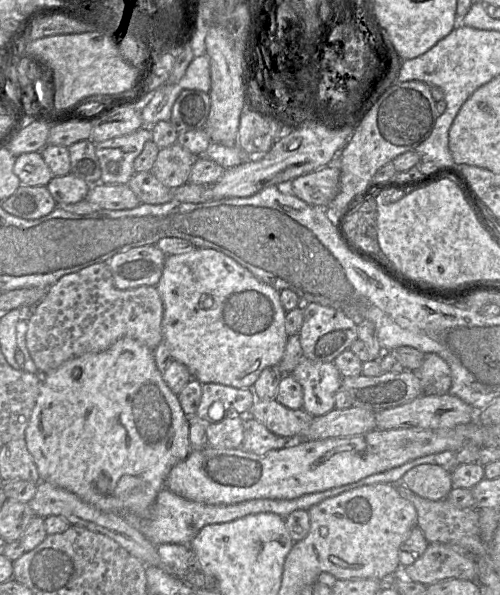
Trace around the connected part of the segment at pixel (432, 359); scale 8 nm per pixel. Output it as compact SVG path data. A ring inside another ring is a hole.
M424 353L421 367L413 371L418 376L424 395L449 393L452 377L448 363L436 353Z

